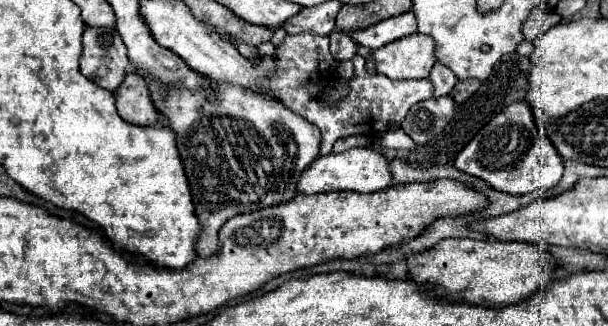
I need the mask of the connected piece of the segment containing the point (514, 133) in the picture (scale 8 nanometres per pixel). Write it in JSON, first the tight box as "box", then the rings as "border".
{"box":[454,102,564,194],"border":[[[524,102],[510,104],[502,114],[498,114],[492,122],[488,122],[474,140],[456,156],[454,166],[460,172],[476,176],[484,180],[490,188],[506,194],[528,194],[534,190],[550,190],[558,184],[564,172],[562,158],[542,134],[538,134],[538,126],[534,126],[534,118],[530,118],[530,108]]]}

